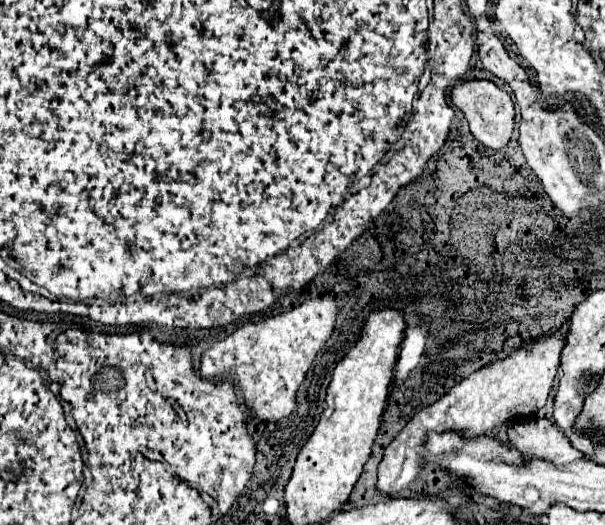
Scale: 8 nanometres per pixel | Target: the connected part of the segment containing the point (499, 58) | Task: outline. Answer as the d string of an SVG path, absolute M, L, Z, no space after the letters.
M479 31L479 35L477 35L477 47L479 49L483 49L481 43L485 43L485 55L479 55L483 67L487 71L491 71L497 79L503 77L501 81L511 83L517 77L517 67L515 65L519 65L519 63L509 57L509 53L505 51L501 39L495 33L491 33L491 31L489 33L487 31Z

